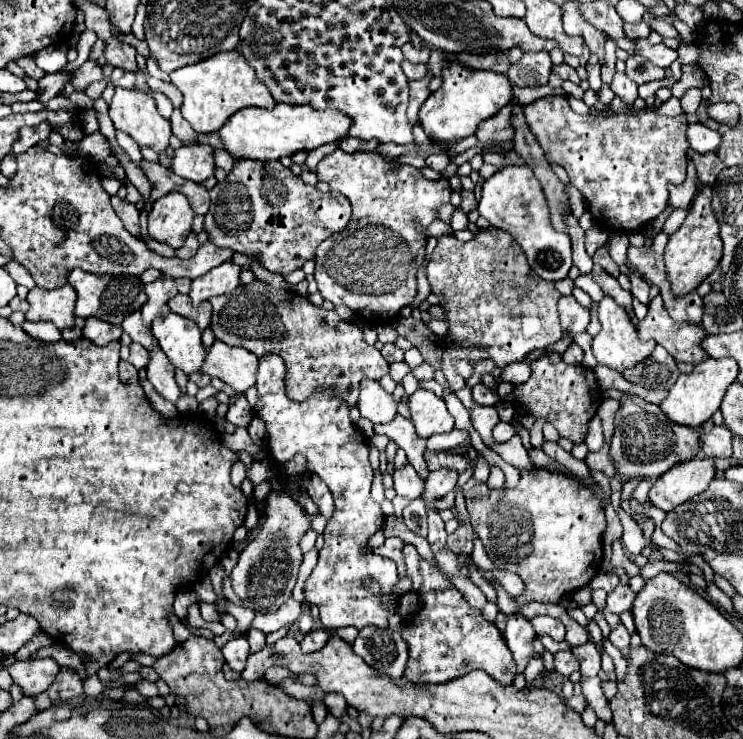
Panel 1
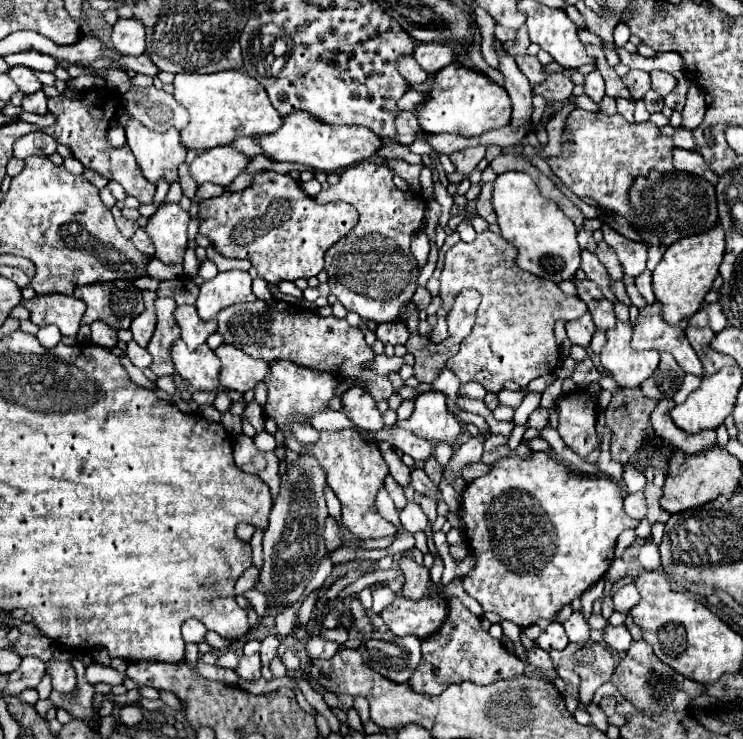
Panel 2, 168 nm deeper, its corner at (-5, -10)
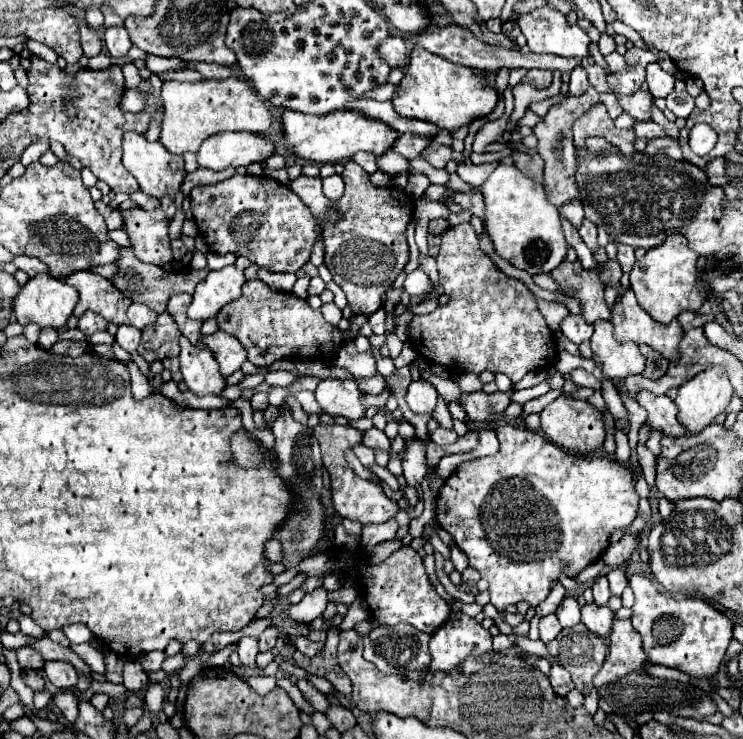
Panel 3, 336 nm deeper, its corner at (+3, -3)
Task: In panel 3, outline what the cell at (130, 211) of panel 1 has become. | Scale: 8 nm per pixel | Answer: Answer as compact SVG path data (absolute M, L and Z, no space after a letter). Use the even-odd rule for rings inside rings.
M96 202L96 210L104 216L108 230L118 230L118 228L122 228L124 222L122 222L122 212L120 212L118 208L110 208L110 206L104 204L104 202Z

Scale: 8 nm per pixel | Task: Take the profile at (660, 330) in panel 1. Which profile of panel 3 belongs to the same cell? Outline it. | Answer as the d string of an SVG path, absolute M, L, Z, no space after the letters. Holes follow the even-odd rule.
M628 290L612 310L612 320L616 340L648 344L668 360L680 358L680 340L684 336L678 320L670 324L656 322L638 302L632 290Z

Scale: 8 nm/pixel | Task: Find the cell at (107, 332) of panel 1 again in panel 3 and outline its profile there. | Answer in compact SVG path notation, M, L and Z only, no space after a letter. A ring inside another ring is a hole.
M86 312L82 318L80 318L80 322L78 322L78 328L86 334L86 336L90 336L90 334L94 334L94 332L100 332L100 330L106 330L106 326L108 326L108 320L104 320L100 314L96 314L96 312Z

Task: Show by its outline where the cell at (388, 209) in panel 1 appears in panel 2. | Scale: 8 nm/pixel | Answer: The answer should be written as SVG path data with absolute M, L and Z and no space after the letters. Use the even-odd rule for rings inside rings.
M356 163L352 167L348 167L338 185L330 185L328 189L322 189L314 199L318 203L330 203L330 199L342 199L350 205L354 205L354 209L360 213L358 225L338 243L334 243L324 259L326 259L326 271L330 275L328 285L332 289L332 295L338 297L338 301L348 309L358 313L362 319L366 321L374 321L374 323L390 323L398 317L400 307L412 299L418 283L418 263L410 253L410 237L412 233L416 233L422 223L424 223L424 213L426 213L426 203L420 199L420 195L416 193L404 193L400 189L394 187L392 183L392 171L382 165L382 163Z

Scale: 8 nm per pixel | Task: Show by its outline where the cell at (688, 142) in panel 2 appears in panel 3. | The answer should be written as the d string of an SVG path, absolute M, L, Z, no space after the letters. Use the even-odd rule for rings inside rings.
M636 122L634 130L638 136L646 136L646 138L662 138L666 136L666 130L654 122Z

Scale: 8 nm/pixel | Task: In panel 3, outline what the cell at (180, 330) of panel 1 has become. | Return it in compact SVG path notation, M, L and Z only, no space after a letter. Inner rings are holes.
M180 338L180 372L184 376L184 382L188 390L192 390L198 396L206 394L220 394L226 386L224 376L220 376L216 358L212 356L210 348L204 346L204 342L190 344L188 338Z

